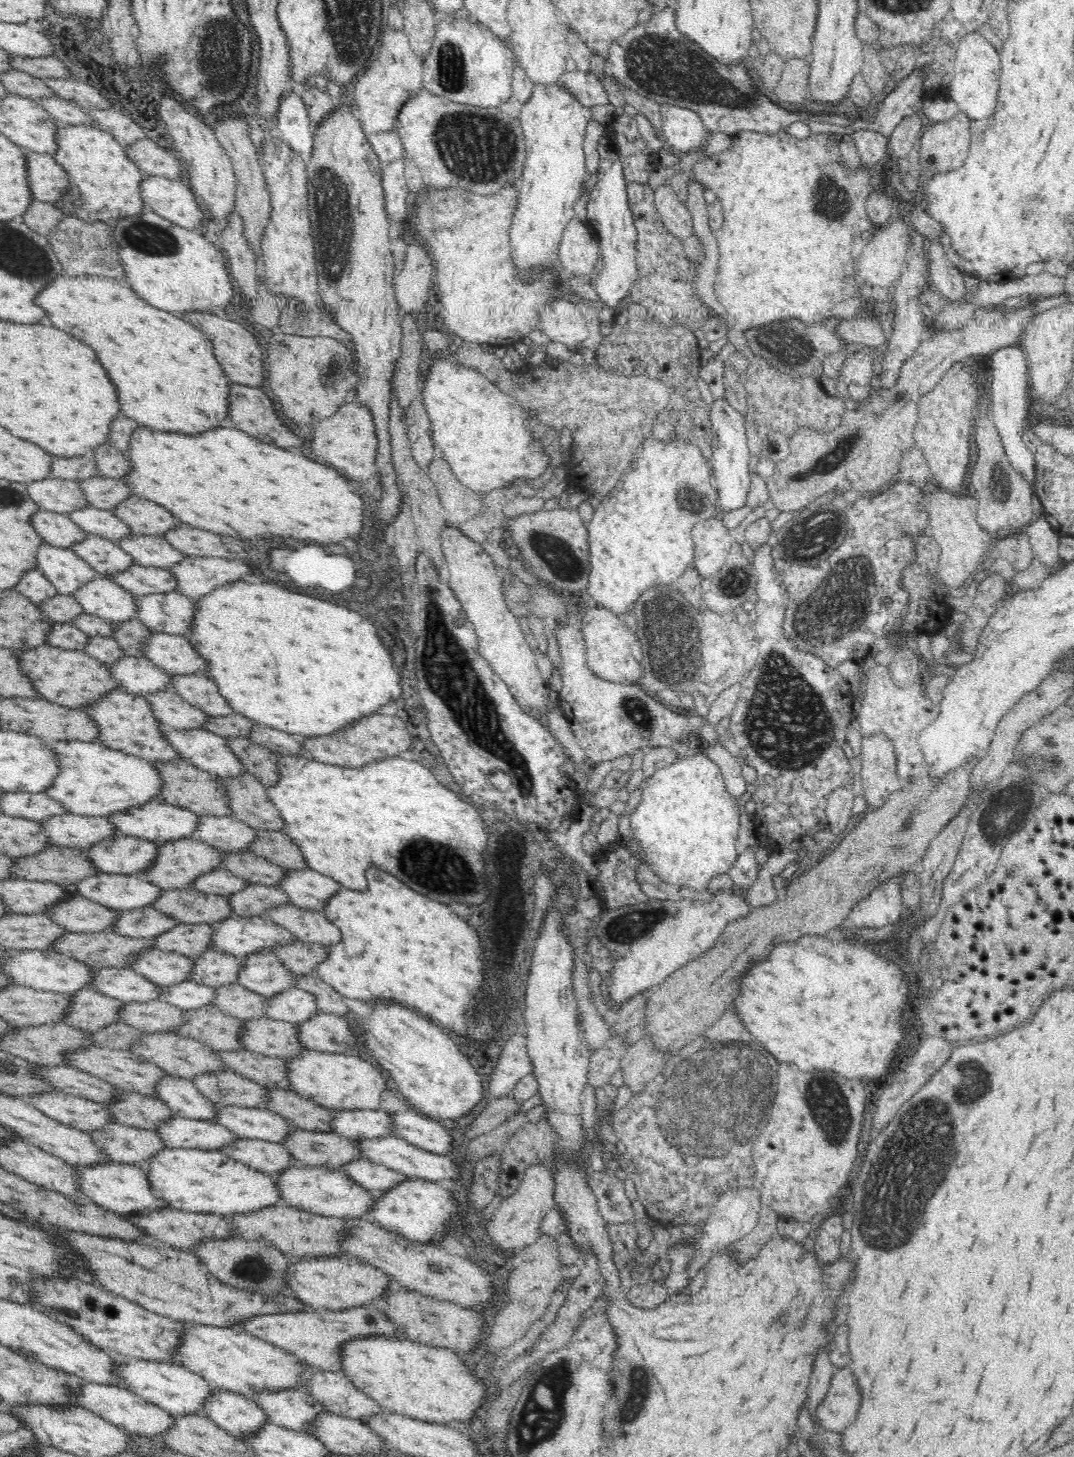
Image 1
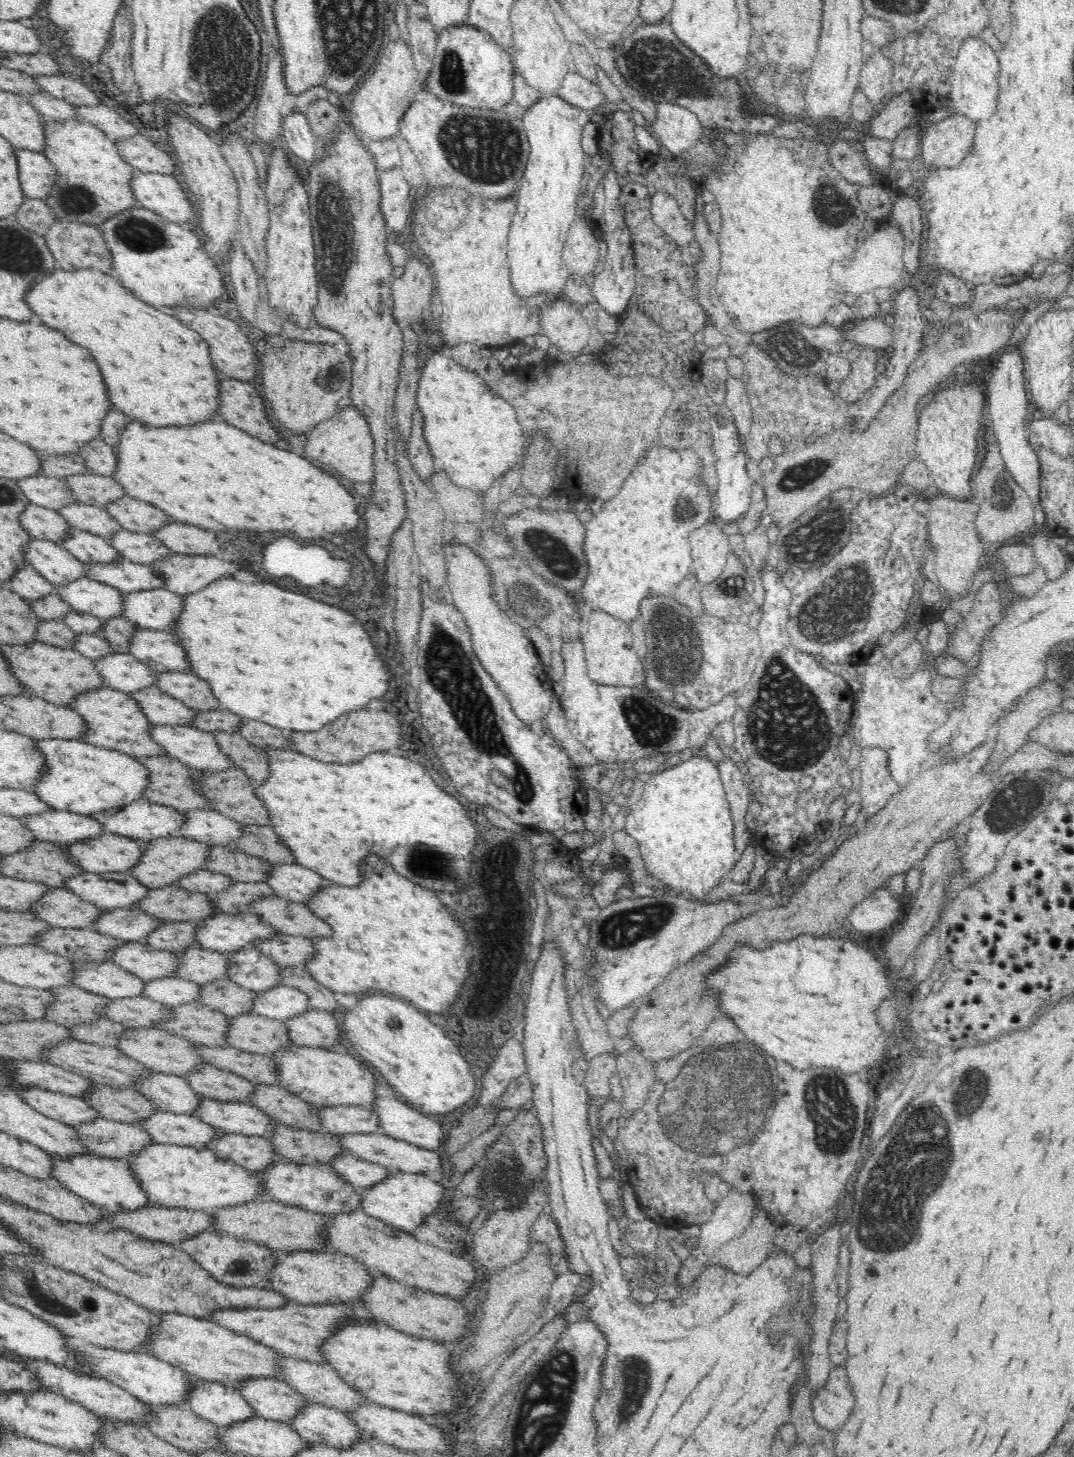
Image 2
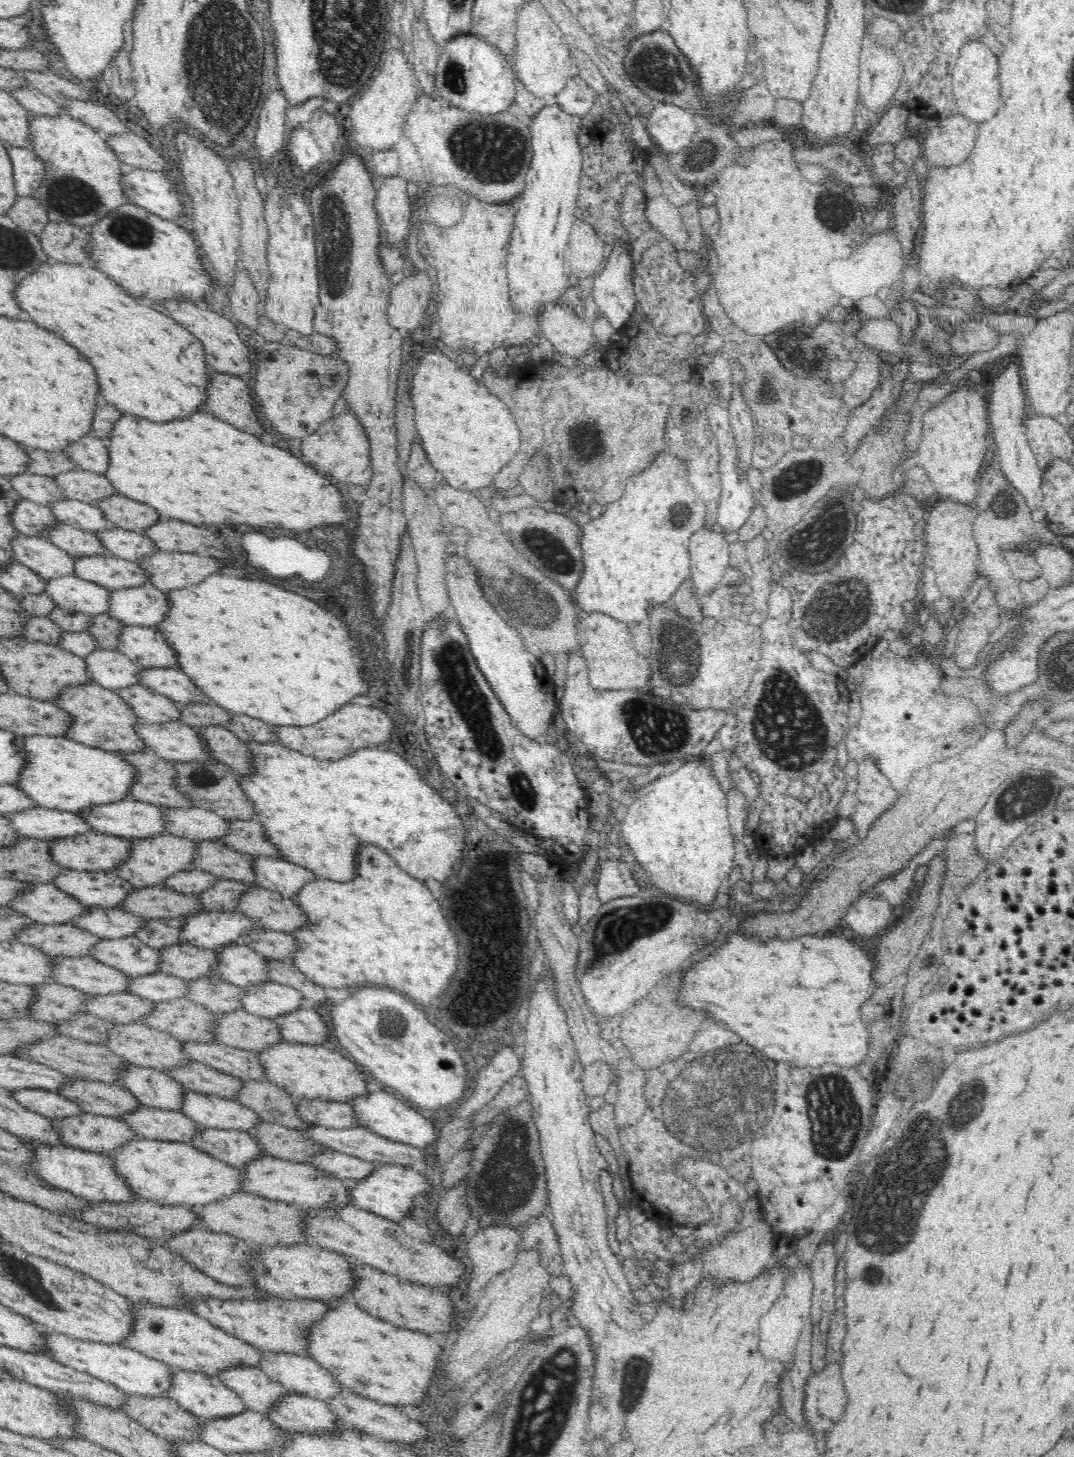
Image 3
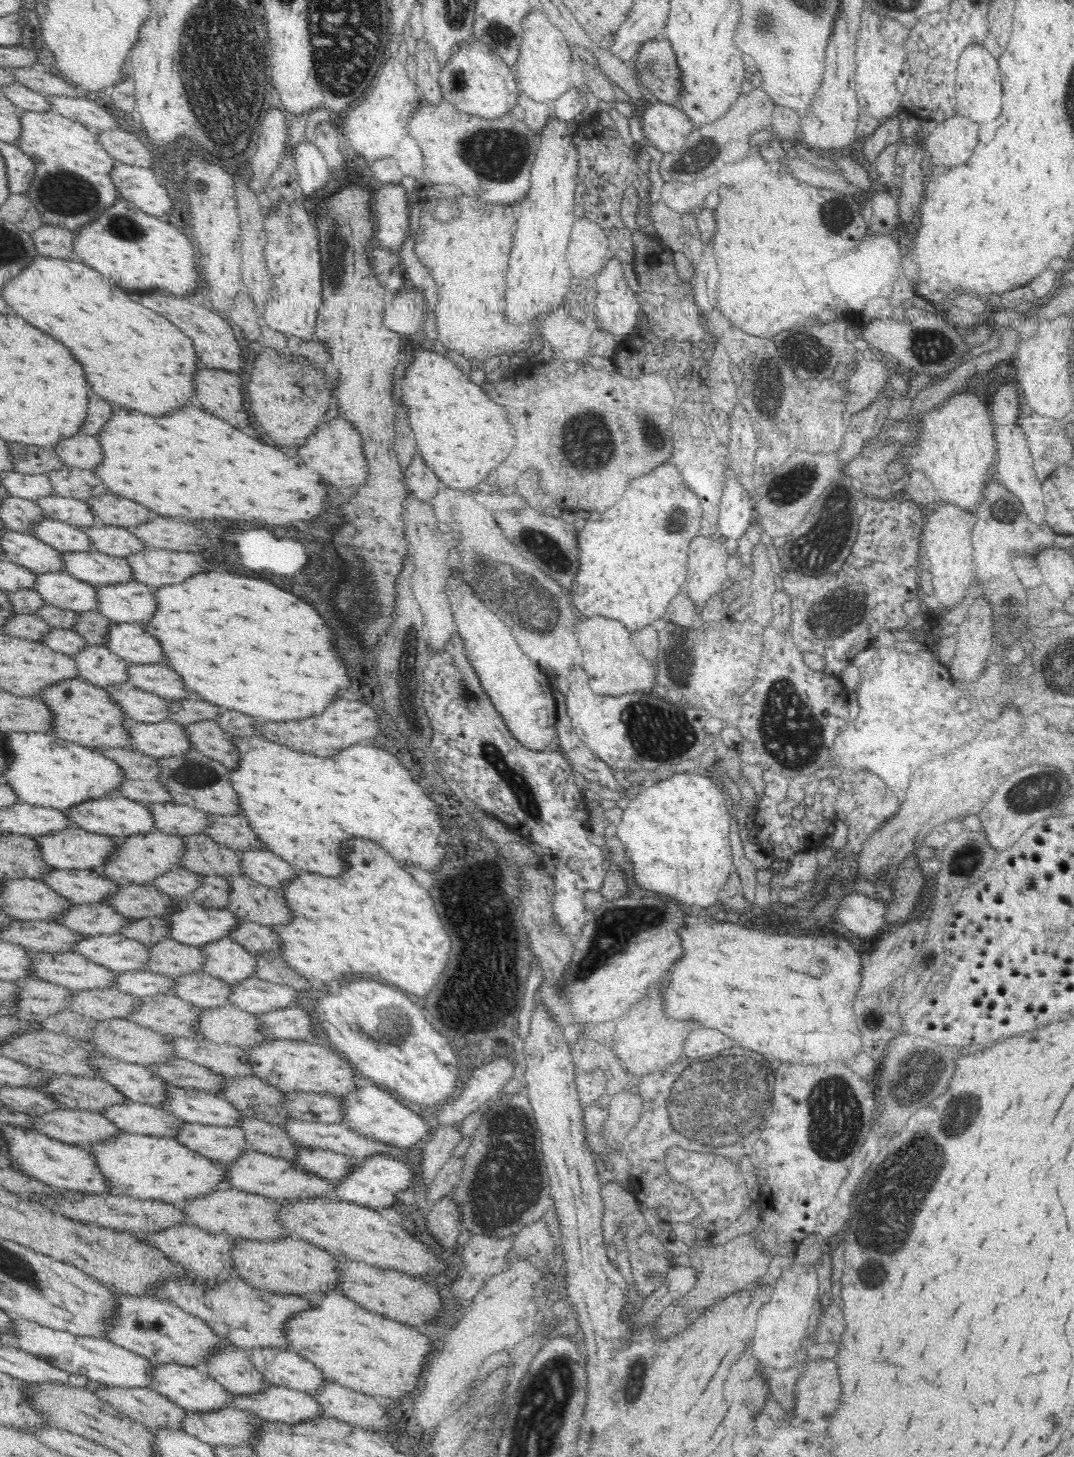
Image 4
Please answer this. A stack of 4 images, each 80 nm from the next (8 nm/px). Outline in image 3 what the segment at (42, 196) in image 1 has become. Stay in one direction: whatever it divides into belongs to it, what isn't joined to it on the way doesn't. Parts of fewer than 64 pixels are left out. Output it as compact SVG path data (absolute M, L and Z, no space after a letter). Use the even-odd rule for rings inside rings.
M8 148L8 156L14 168L14 186L20 196L28 196L40 186L44 180L44 164L42 159L34 155L30 148Z

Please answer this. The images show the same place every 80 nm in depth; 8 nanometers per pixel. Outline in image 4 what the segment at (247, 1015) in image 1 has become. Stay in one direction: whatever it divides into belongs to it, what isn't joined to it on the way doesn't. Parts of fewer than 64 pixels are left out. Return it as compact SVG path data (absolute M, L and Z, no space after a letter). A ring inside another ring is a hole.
M202 970L172 979L171 992L201 1010L231 1005L231 984Z

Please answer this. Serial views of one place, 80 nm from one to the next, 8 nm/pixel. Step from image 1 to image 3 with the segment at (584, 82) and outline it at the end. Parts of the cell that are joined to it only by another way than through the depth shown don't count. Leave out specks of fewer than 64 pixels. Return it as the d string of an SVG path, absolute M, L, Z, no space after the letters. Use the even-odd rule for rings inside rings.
M572 78L566 88L556 96L556 102L562 111L582 117L592 108L594 100L597 100L596 96L597 91L594 88L582 82L580 78Z

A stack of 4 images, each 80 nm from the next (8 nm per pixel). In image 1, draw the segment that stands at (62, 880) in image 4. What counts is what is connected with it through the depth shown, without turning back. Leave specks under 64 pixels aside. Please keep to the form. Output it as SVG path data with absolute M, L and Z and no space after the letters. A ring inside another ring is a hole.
M96 873L72 888L76 895L116 912L149 907L163 894L139 874Z

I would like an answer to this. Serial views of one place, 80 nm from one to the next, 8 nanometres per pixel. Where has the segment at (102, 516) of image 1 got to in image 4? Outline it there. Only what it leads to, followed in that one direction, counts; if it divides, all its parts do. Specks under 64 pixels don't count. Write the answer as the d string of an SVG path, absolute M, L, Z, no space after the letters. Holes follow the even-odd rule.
M56 494L40 496L34 502L42 508L43 516L48 519L58 520L67 523L74 528L82 526L95 526L96 516L88 509L84 501L64 497Z

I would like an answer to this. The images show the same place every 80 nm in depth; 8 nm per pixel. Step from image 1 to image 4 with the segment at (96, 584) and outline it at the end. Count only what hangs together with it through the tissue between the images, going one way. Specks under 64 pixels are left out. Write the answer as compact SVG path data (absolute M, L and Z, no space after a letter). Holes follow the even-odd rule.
M62 571L42 572L36 575L34 586L39 598L48 605L64 610L86 612L96 610L96 588L81 580L75 579Z

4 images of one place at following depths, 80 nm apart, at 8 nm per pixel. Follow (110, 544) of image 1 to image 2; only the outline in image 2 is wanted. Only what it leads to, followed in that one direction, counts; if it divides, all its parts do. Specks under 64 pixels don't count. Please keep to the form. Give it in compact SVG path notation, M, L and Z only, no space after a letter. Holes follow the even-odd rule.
M73 527L60 544L82 562L112 562L120 559L118 551L108 543L108 538Z

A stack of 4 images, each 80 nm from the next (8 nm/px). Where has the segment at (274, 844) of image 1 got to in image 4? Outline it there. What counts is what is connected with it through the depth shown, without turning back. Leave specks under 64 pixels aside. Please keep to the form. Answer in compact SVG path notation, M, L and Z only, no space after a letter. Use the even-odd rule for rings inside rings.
M208 813L208 826L204 834L212 840L226 845L229 849L240 853L242 850L258 850L263 848L262 841L256 837L250 822L240 815L222 815Z

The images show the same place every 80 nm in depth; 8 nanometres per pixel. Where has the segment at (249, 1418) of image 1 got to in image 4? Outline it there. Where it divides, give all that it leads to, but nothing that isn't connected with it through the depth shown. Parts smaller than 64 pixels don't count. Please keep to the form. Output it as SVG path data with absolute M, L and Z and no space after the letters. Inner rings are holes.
M175 1363L151 1364L149 1376L151 1377L152 1389L160 1395L168 1397L185 1412L209 1412L229 1407L229 1393L199 1368Z

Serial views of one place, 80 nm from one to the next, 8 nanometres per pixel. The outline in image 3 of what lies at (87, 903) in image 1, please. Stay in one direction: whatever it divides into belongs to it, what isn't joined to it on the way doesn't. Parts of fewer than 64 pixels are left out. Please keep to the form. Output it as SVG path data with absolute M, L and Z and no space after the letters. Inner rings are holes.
M23 882L25 888L10 902L7 907L20 916L26 916L31 921L38 921L46 925L67 925L72 918L81 916L88 907L80 904L72 896L61 892L52 883Z

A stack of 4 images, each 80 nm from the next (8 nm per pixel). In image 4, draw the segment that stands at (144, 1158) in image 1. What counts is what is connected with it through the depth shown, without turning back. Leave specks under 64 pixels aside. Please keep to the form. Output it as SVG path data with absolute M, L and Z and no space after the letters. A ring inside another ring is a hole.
M60 1107L52 1108L48 1112L42 1114L30 1115L32 1128L40 1131L42 1134L48 1135L50 1138L59 1140L66 1144L79 1145L88 1147L90 1143L96 1143L97 1140L104 1140L110 1136L121 1132L110 1119L106 1119L102 1113L92 1112L76 1108Z

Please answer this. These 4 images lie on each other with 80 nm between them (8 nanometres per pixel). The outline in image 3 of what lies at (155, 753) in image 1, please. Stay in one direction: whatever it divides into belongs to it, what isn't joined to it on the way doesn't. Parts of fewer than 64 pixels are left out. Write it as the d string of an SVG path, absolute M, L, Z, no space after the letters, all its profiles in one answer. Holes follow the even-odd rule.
M96 683L64 686L52 702L70 715L70 726L63 736L78 741L80 744L105 751L146 751L142 739L134 731L134 724L139 722L134 711L114 690L104 688Z

